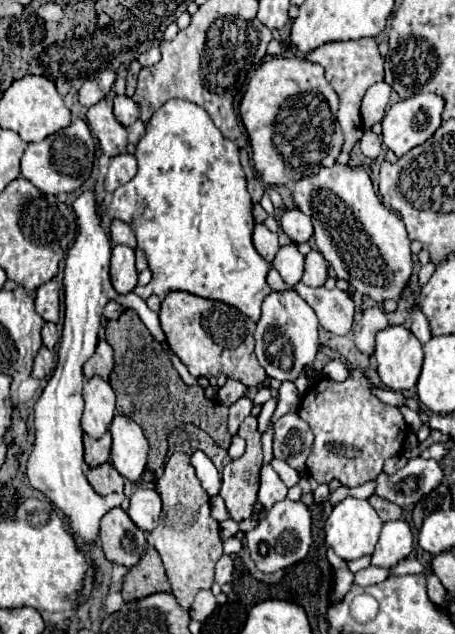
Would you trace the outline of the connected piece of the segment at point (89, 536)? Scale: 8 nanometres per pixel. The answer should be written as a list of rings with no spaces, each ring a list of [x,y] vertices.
[[[96,190],[82,192],[74,202],[72,208],[78,216],[78,236],[68,250],[66,266],[64,266],[64,304],[66,304],[66,318],[64,318],[64,330],[60,338],[58,348],[58,364],[54,374],[50,376],[46,388],[42,390],[40,398],[34,404],[34,422],[36,422],[36,442],[34,450],[28,458],[26,476],[32,484],[32,488],[38,488],[52,504],[68,516],[72,536],[84,544],[90,546],[96,542],[100,532],[100,520],[106,512],[120,506],[120,502],[126,498],[124,494],[112,494],[112,496],[98,496],[84,474],[84,446],[82,436],[84,430],[80,426],[82,418],[82,384],[84,374],[82,366],[84,362],[94,354],[98,344],[98,332],[100,332],[100,320],[102,310],[110,300],[120,298],[132,298],[132,306],[150,334],[160,342],[166,344],[166,336],[160,328],[158,314],[152,312],[144,300],[136,294],[120,296],[110,284],[110,256],[112,256],[112,242],[110,236],[102,228],[102,218],[96,208]]]

